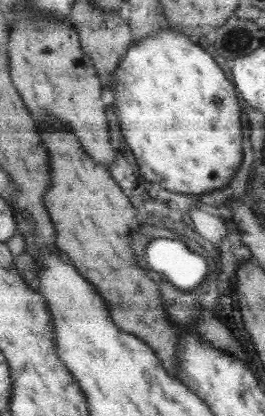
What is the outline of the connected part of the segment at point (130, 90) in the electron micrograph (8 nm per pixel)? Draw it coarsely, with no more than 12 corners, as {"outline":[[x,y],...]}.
{"outline":[[177,30],[132,46],[115,114],[142,176],[200,196],[241,164],[235,88]]}

